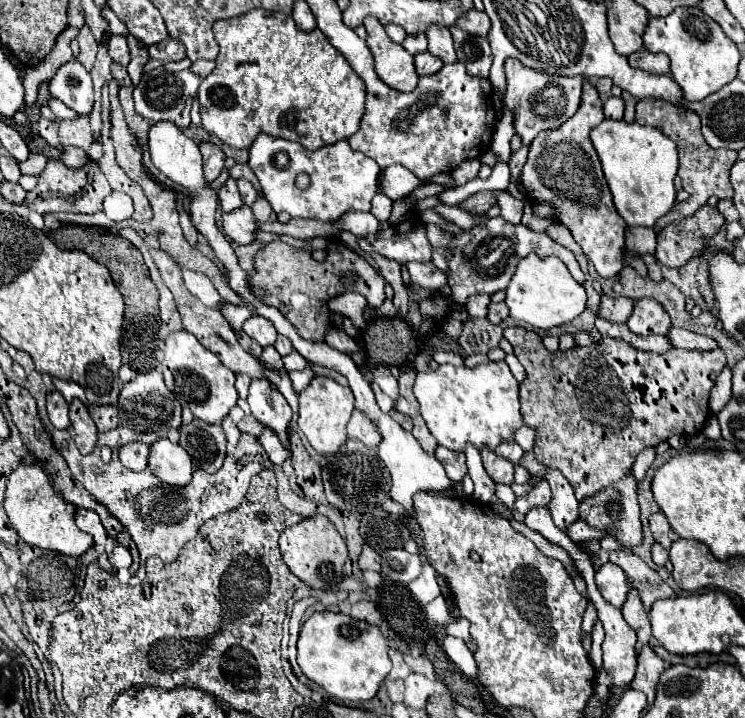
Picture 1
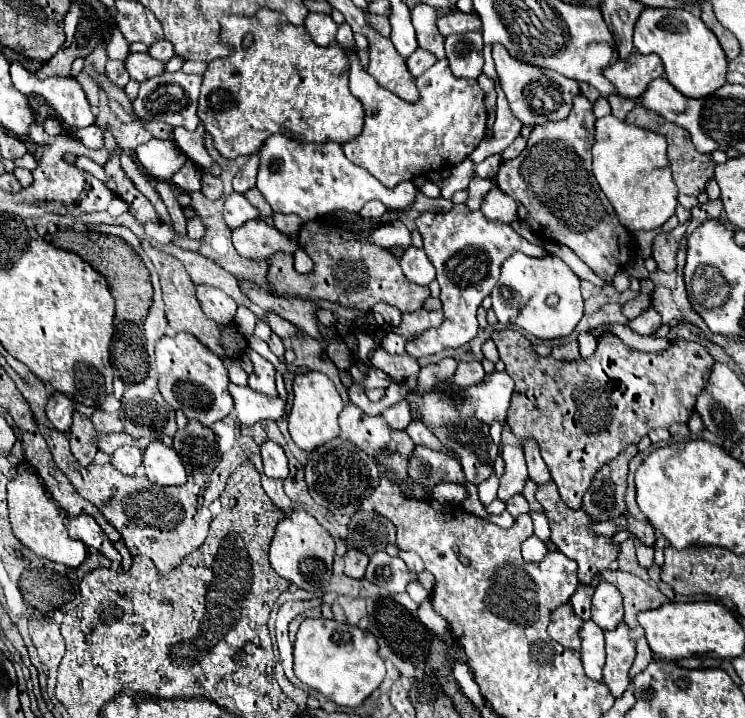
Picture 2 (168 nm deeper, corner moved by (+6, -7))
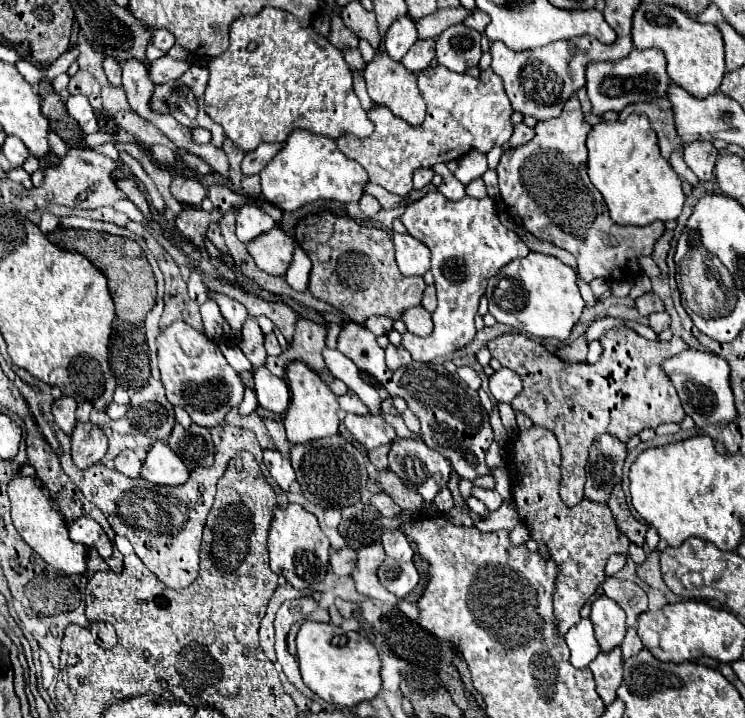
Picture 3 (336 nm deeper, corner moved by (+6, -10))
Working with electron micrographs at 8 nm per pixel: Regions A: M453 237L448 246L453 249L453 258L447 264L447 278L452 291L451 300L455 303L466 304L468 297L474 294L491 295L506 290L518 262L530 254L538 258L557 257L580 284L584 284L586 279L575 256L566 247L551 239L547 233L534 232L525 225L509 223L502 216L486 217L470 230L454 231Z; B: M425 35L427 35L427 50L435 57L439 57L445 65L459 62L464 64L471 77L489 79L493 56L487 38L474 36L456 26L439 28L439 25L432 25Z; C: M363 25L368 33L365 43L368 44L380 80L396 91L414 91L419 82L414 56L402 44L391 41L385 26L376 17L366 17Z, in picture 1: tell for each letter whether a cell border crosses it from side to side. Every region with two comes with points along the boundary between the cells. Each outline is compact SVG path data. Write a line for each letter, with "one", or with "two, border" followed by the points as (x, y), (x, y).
A: one
B: two, border (449, 28), (452, 45), (457, 61)
C: one

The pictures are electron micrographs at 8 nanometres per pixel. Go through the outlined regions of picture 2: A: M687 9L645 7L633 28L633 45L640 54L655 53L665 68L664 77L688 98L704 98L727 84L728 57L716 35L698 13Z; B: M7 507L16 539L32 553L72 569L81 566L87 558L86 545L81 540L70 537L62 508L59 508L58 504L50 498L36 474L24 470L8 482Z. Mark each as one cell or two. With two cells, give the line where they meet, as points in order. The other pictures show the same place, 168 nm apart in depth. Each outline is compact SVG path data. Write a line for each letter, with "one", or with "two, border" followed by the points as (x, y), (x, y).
A: one
B: one

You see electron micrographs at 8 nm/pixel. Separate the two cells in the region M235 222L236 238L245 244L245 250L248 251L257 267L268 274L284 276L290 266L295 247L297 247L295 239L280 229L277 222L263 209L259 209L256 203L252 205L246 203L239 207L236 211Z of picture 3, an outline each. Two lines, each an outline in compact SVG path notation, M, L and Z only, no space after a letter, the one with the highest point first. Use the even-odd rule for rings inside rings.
M246 203L239 207L236 211L235 222L236 238L242 244L251 242L258 235L271 231L274 226L278 225L268 213L265 213L263 209L259 209L256 203L252 205Z
M274 226L245 243L251 259L257 267L268 274L284 276L290 266L297 242L286 231Z

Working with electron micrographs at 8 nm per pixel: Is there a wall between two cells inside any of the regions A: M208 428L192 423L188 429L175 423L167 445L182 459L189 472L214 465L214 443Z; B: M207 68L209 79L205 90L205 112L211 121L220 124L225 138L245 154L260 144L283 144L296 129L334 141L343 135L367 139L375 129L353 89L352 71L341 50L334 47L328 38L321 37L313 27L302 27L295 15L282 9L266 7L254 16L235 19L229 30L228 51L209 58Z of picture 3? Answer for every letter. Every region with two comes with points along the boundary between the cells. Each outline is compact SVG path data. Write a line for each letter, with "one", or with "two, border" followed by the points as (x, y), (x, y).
A: one
B: one

